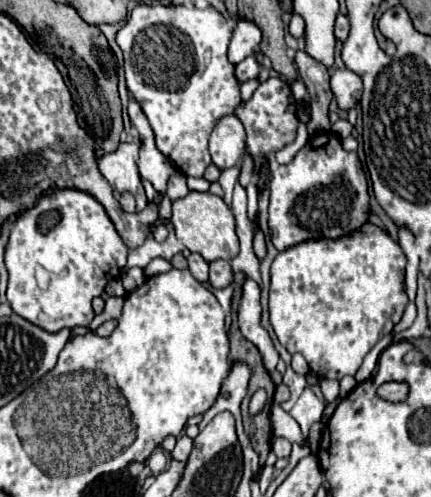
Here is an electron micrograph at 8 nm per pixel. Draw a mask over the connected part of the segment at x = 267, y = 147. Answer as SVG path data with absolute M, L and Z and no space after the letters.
M280 77L266 79L264 83L258 85L254 91L252 99L248 103L240 103L236 109L236 117L242 121L248 141L246 141L246 151L256 157L256 169L266 163L266 155L270 151L278 151L292 143L296 139L296 129L298 129L298 119L296 119L296 101L292 97L292 91L288 89L286 81Z

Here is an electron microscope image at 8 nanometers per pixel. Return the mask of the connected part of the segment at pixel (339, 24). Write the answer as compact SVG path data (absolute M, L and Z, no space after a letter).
M338 15L338 17L336 17L336 25L334 25L334 35L336 35L336 39L344 41L344 39L348 37L348 31L350 31L348 17L346 17L346 15Z

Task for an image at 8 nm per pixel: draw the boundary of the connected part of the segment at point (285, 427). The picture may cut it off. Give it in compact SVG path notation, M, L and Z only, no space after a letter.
M272 403L270 409L270 421L274 427L274 435L276 437L284 437L290 443L300 441L302 433L300 433L300 425L292 419L292 416L284 411L280 405Z

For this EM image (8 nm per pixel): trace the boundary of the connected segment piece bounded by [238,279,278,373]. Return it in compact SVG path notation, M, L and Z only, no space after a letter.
M246 279L242 301L240 301L240 311L238 311L238 325L240 325L242 335L258 347L258 351L262 353L266 369L272 373L276 369L276 363L278 363L278 353L272 345L268 331L260 325L260 315L262 315L260 287L256 281Z

